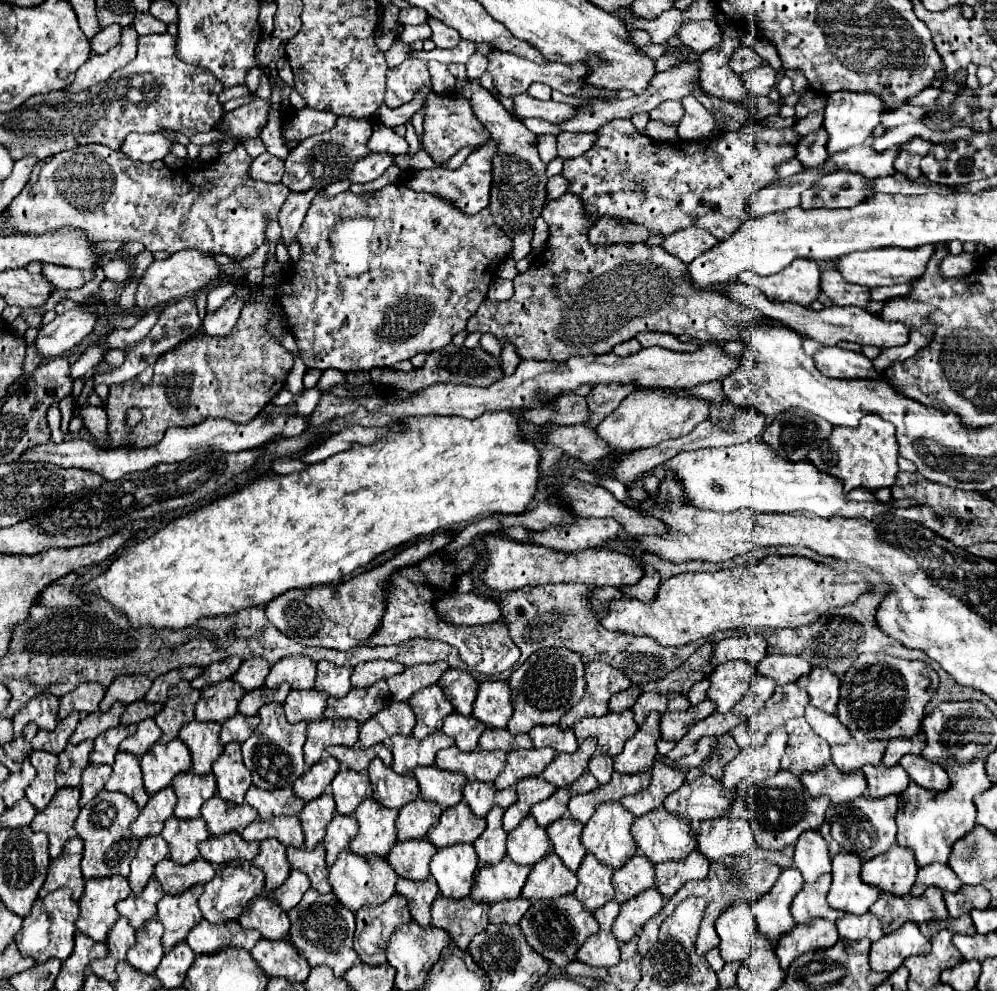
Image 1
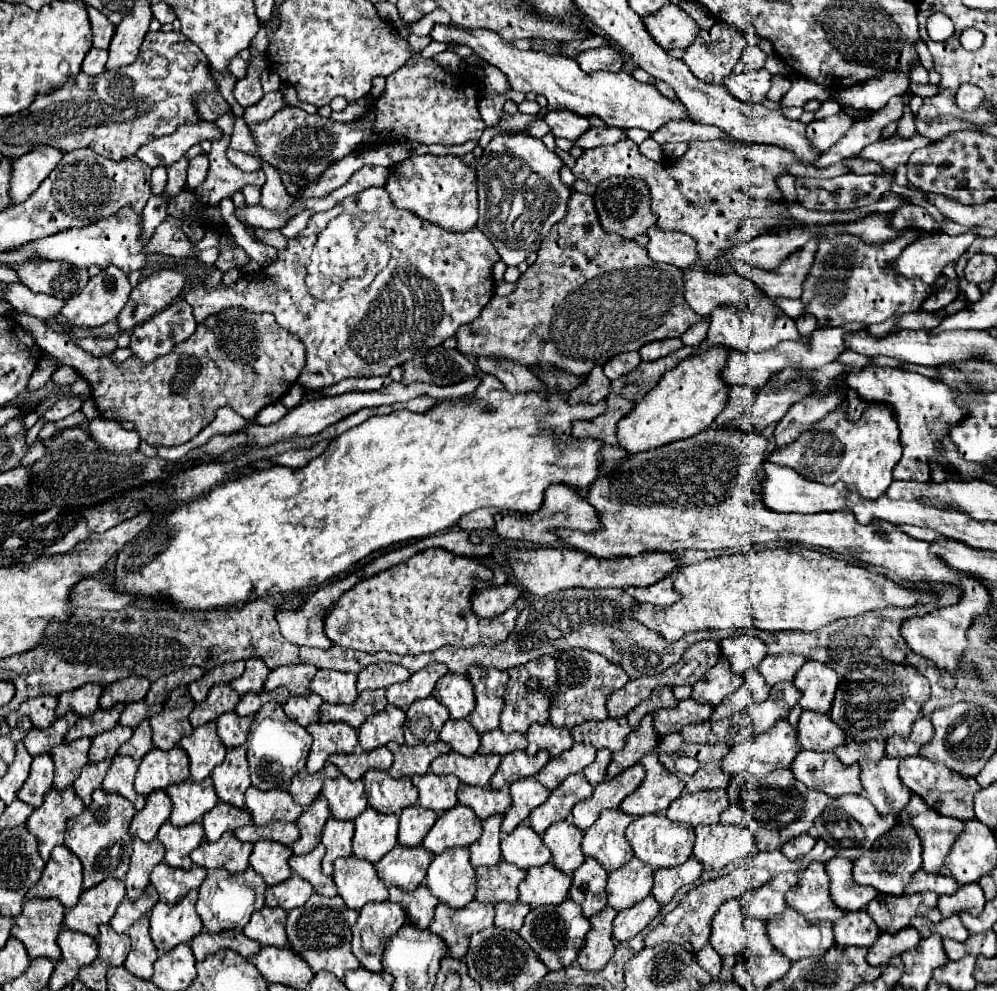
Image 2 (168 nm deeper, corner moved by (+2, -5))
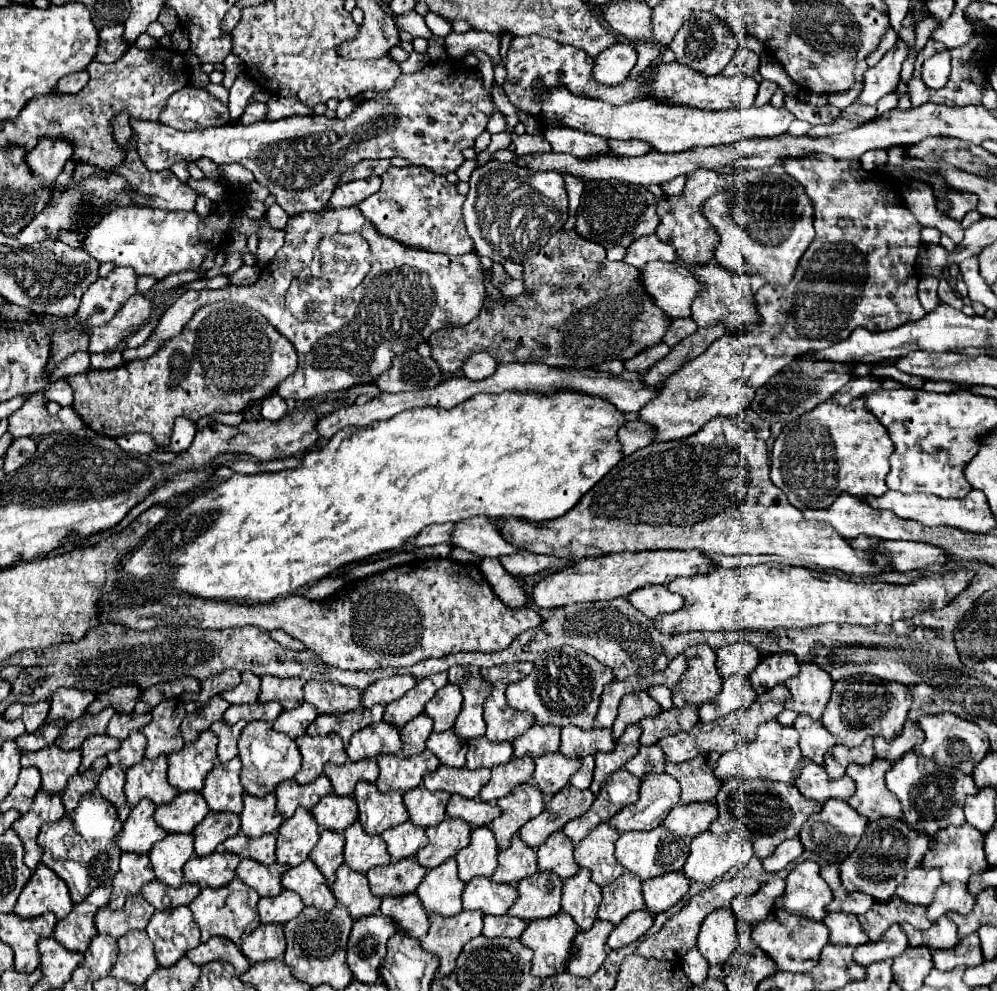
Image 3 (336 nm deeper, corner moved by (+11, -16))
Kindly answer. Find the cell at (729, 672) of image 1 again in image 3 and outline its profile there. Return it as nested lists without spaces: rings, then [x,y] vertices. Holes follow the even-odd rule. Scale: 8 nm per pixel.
[[[697,644],[687,648],[687,672],[681,678],[681,684],[673,688],[673,706],[681,708],[685,702],[703,704],[705,700],[713,700],[721,690],[721,676],[715,668],[715,650],[707,644]]]

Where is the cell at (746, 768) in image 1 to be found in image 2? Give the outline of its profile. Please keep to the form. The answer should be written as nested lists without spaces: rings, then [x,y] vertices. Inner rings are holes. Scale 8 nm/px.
[[[786,719],[776,721],[776,725],[760,735],[756,735],[754,739],[748,739],[740,745],[734,745],[730,749],[730,753],[722,759],[722,769],[728,775],[738,775],[742,771],[750,771],[756,777],[766,777],[766,773],[772,773],[778,765],[780,767],[790,767],[794,755],[796,755],[796,729],[790,727],[790,723]]]

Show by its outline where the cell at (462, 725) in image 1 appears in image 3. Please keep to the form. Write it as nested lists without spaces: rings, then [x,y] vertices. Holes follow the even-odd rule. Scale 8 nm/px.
[[[453,730],[431,734],[427,740],[427,750],[433,752],[441,764],[461,768],[465,766],[465,754],[467,754],[467,740],[459,738]]]

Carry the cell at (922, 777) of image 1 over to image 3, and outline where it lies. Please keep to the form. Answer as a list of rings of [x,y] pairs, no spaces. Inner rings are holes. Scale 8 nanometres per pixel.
[[[907,752],[887,772],[887,788],[899,798],[903,806],[903,820],[919,834],[933,836],[939,828],[965,824],[963,804],[969,794],[977,794],[977,786],[971,776],[957,768],[941,768],[933,760],[925,760],[915,752]]]

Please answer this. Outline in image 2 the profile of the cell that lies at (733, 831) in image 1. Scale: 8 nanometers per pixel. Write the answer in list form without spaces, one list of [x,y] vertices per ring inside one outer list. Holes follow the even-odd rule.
[[[698,825],[694,855],[706,869],[724,869],[728,863],[740,857],[752,857],[758,853],[752,833],[738,825]]]

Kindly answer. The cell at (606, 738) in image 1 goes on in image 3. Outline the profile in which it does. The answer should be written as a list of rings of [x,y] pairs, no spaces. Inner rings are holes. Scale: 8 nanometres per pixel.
[[[565,726],[561,730],[559,752],[569,758],[585,758],[587,754],[595,754],[599,750],[609,752],[613,748],[615,748],[615,740],[611,736],[611,728],[581,730],[577,726]]]

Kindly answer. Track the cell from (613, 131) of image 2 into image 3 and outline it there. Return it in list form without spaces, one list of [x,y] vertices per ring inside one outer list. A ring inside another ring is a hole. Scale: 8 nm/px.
[[[609,140],[611,152],[619,156],[643,156],[653,150],[653,146],[645,144],[645,140]]]

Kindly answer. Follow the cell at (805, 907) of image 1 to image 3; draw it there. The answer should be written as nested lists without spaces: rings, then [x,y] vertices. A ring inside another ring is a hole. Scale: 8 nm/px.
[[[813,860],[799,862],[787,876],[787,888],[781,898],[781,906],[787,912],[803,914],[813,920],[823,920],[827,914],[827,904],[833,894],[827,882],[819,874],[819,864]]]

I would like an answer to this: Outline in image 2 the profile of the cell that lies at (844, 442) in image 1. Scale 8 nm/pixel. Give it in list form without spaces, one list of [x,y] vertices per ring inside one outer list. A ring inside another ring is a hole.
[[[872,403],[856,423],[846,421],[842,409],[828,413],[810,431],[802,433],[798,441],[770,453],[768,457],[776,465],[790,465],[810,481],[820,481],[824,485],[844,481],[850,493],[874,499],[884,495],[892,483],[892,467],[902,457],[902,445],[892,411],[884,403]]]

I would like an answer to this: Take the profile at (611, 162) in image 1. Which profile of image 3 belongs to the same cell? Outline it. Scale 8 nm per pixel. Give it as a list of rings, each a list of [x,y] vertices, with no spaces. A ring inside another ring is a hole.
[[[695,170],[685,184],[685,190],[681,194],[681,198],[665,198],[657,202],[657,214],[661,218],[655,234],[661,242],[669,242],[675,252],[677,258],[687,264],[687,266],[695,266],[695,264],[707,264],[713,260],[715,248],[719,244],[719,236],[715,232],[715,228],[705,220],[705,216],[701,214],[701,204],[711,198],[717,192],[723,192],[727,188],[733,186],[737,178],[733,174],[719,174],[715,170]]]

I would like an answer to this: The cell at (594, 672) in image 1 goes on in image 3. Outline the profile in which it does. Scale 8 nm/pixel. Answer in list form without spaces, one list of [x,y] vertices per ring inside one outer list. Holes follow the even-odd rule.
[[[575,648],[549,650],[535,660],[533,672],[527,678],[509,684],[507,700],[515,710],[533,712],[535,722],[541,726],[553,724],[563,728],[573,724],[581,730],[589,730],[593,728],[593,718],[599,708],[599,696],[613,678],[613,672],[589,654],[583,654]]]

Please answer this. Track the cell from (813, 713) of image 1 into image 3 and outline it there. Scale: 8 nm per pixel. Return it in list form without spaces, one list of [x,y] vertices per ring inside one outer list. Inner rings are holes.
[[[799,714],[793,728],[801,736],[801,754],[803,758],[813,760],[815,764],[823,764],[823,756],[829,748],[835,746],[835,736],[829,734],[819,720],[809,720],[809,716]]]

